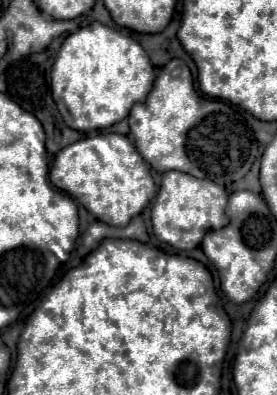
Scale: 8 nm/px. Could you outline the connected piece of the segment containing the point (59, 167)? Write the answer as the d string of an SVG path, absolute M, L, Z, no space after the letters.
M118 133L86 137L64 147L54 159L50 181L54 187L84 205L96 219L116 227L128 225L128 221L156 195L156 185L148 163L144 163L134 143L126 135Z

